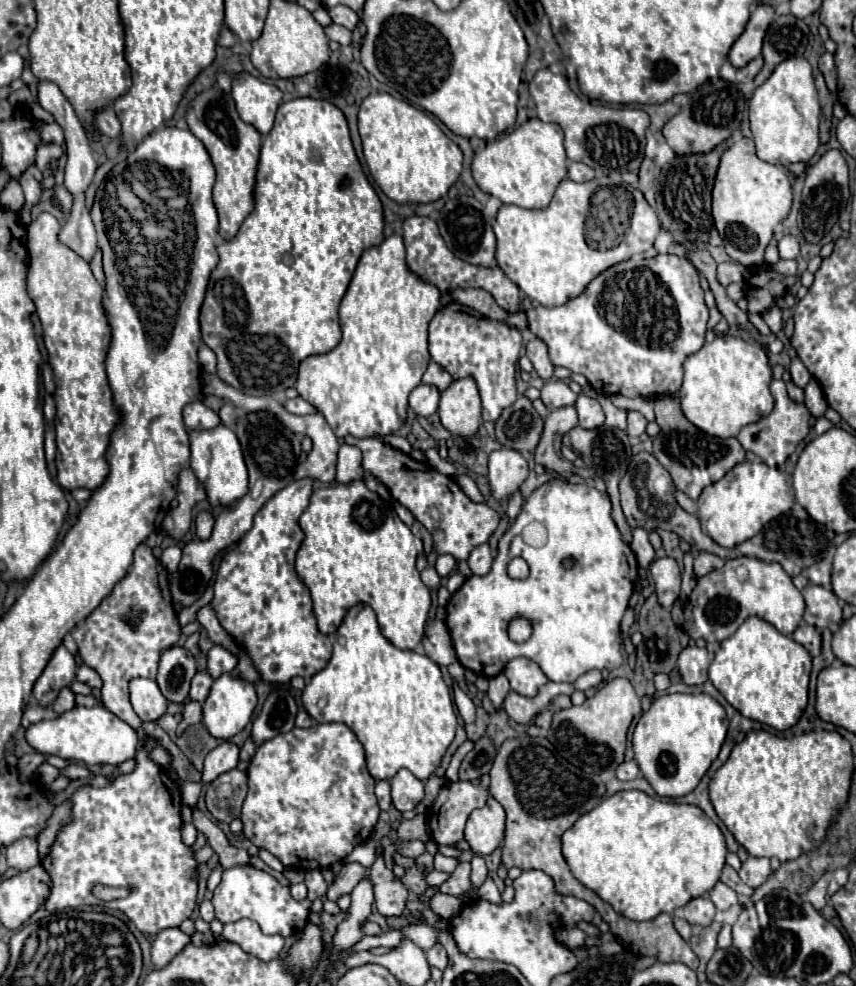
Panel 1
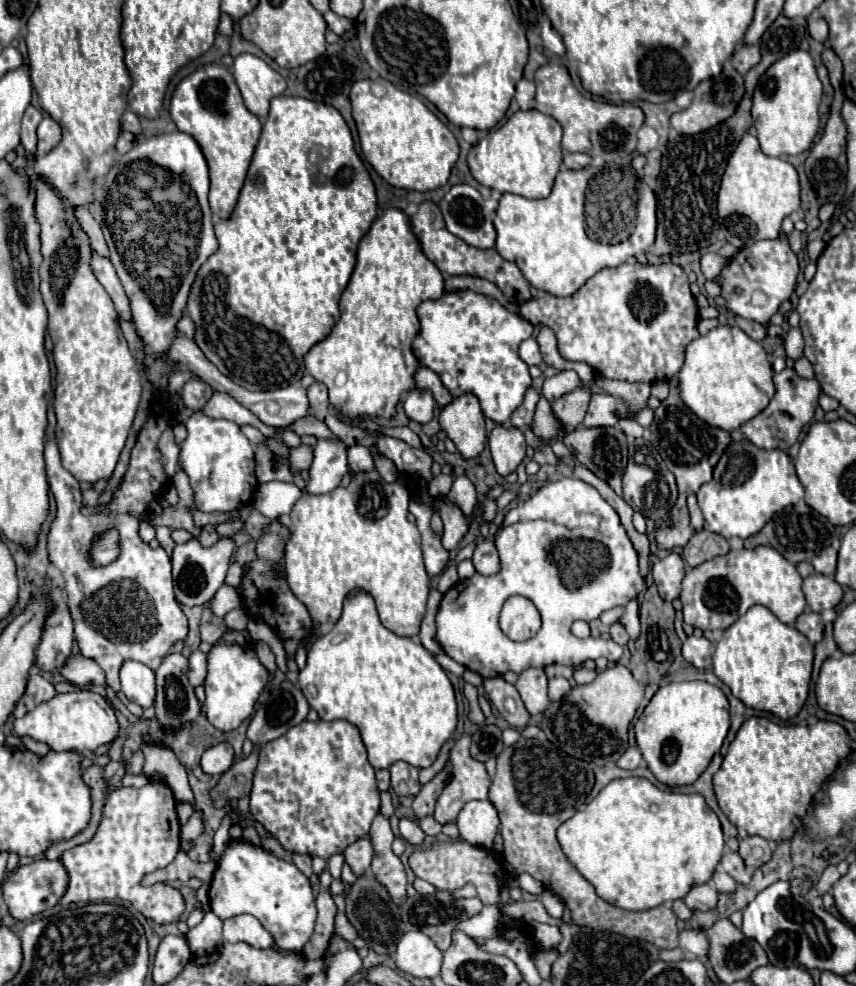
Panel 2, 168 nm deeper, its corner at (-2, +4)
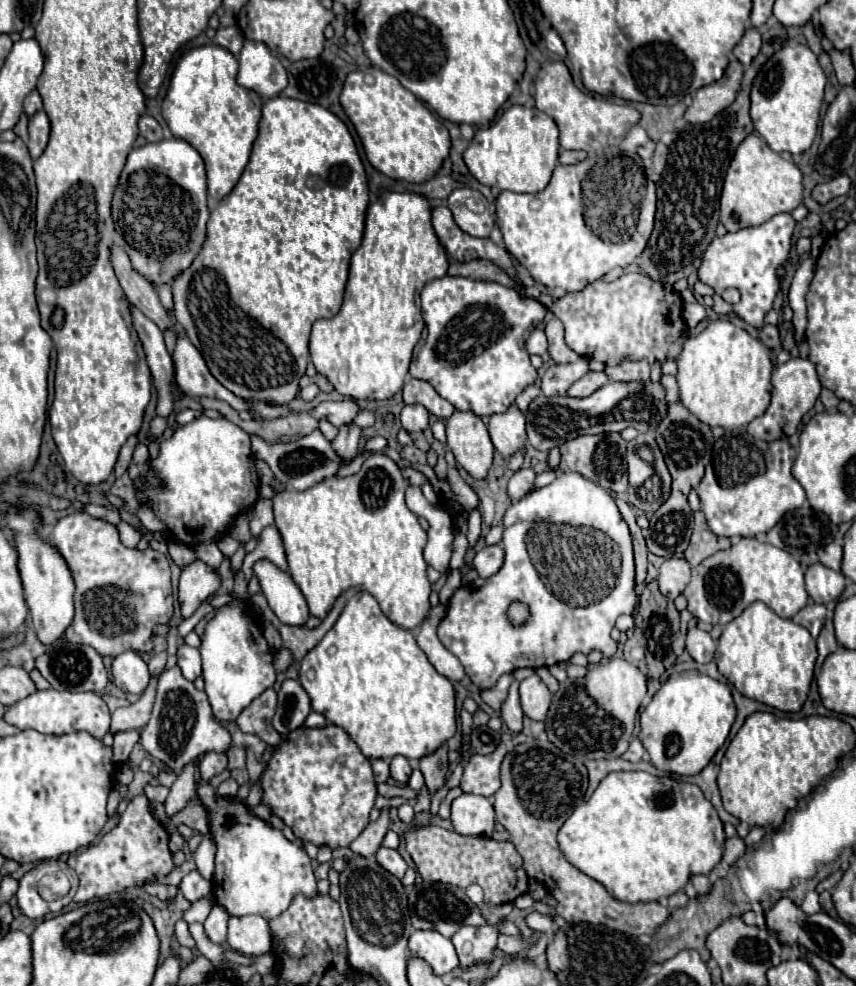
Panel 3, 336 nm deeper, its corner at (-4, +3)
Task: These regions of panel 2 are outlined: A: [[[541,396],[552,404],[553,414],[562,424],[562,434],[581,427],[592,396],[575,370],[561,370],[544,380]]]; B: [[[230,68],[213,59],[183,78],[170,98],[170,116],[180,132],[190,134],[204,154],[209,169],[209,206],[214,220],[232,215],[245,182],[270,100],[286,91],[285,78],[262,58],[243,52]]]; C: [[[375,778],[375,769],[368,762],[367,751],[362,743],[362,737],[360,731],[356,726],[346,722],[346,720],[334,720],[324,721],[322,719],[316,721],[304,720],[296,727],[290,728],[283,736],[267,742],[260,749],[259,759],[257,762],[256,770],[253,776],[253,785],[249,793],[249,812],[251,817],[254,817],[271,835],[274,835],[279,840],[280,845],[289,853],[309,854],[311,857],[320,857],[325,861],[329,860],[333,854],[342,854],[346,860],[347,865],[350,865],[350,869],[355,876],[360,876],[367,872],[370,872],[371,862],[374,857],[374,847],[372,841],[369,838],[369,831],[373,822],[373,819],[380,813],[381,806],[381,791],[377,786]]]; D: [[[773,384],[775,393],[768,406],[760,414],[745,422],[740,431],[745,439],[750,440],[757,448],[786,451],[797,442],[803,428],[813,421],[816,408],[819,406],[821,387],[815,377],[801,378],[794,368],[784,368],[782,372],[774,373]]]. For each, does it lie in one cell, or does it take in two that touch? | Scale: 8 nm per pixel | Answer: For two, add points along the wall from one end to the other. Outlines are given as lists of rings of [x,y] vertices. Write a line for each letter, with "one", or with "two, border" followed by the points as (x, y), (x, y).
A: two, border (582, 385), (578, 385), (551, 402)
B: two, border (230, 68), (243, 103), (263, 120)
C: two, border (368, 836), (364, 835), (356, 839), (343, 853)
D: one

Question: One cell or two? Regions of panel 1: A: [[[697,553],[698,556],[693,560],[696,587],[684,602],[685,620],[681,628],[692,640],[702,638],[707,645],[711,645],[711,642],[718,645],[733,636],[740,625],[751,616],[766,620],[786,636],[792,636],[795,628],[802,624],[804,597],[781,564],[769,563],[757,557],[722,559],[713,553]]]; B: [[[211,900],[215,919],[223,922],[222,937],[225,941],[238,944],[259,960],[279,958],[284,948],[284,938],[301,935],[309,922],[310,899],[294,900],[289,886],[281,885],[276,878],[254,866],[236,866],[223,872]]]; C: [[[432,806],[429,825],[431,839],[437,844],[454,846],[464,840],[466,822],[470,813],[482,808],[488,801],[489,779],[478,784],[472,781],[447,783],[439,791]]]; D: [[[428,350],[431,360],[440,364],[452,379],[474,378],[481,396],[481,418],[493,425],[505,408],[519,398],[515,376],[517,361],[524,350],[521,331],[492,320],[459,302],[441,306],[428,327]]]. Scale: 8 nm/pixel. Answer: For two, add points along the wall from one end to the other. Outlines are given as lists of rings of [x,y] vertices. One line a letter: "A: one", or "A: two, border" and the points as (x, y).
A: two, border (725, 559), (720, 567), (697, 578)
B: two, border (223, 924), (243, 918), (251, 919), (264, 933), (279, 934), (283, 938)
C: one
D: one

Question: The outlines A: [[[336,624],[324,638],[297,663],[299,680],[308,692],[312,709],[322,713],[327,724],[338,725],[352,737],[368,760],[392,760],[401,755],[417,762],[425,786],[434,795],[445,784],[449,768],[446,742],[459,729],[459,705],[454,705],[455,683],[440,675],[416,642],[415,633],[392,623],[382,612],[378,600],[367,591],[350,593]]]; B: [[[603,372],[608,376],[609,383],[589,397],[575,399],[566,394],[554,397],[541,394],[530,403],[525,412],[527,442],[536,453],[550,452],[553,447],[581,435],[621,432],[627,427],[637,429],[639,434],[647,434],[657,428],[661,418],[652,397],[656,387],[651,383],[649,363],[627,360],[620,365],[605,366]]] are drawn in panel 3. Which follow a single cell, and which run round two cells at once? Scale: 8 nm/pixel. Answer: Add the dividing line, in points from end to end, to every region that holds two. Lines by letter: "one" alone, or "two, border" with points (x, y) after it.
A: two, border (445, 744), (430, 754), (416, 761)
B: two, border (609, 382), (630, 382), (650, 382)

